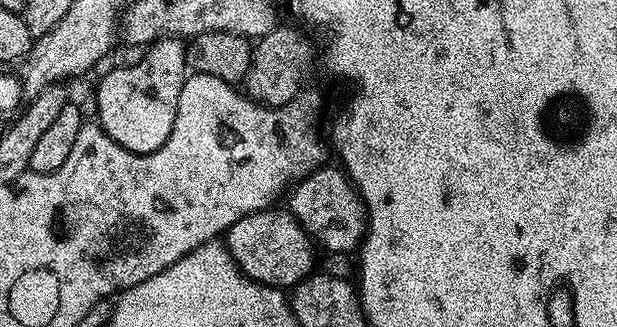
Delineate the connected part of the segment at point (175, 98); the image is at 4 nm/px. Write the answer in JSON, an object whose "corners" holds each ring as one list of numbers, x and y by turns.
{"corners":[[158,38,146,48,143,60,118,73,102,76,95,91,95,103,99,106,98,126,117,145,138,155,148,155,161,149,173,129,177,117,177,105,181,101,181,89,189,74,187,48,182,38]]}

